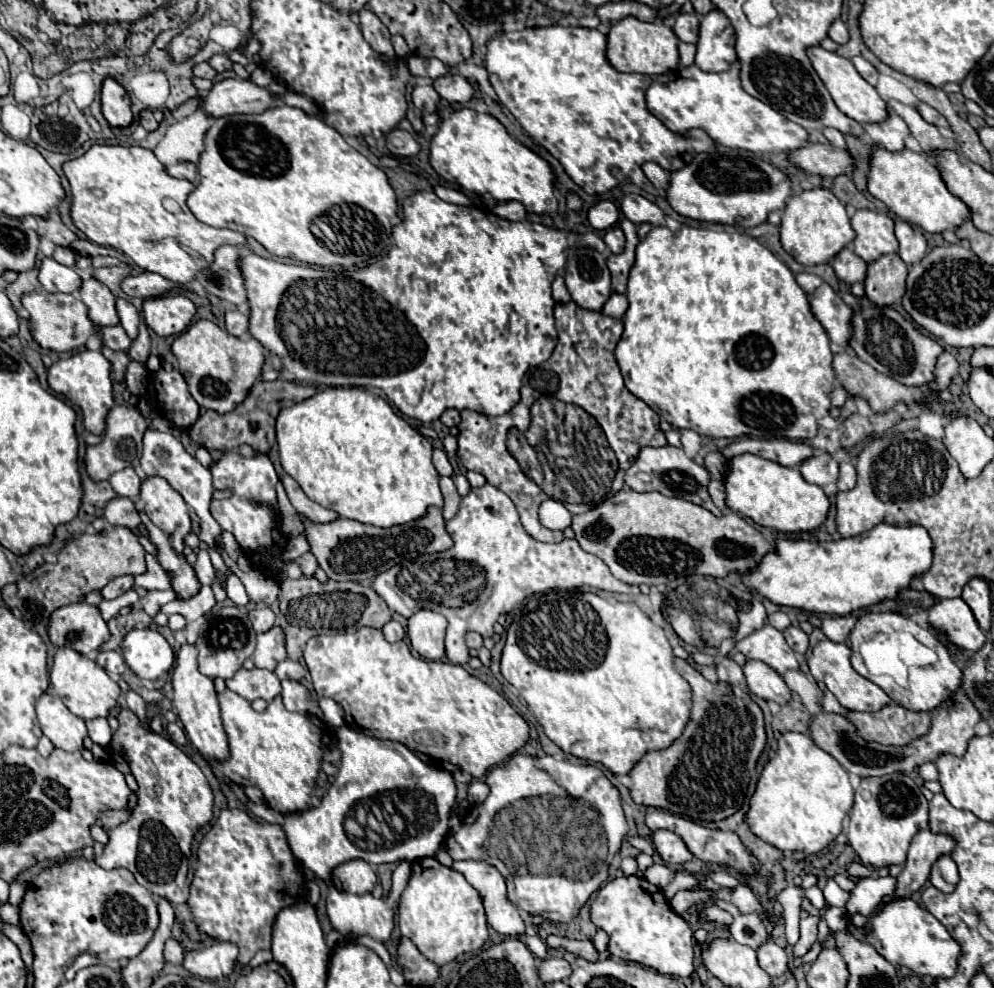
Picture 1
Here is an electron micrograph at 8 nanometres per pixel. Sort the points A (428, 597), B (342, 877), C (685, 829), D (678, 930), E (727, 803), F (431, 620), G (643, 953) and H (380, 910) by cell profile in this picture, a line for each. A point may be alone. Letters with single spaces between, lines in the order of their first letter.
A
B
C
D G
E
F
H

